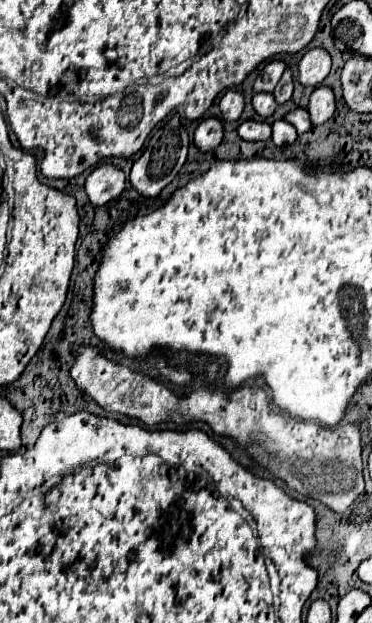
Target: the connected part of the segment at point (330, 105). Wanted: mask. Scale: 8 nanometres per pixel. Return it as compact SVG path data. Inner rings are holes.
M323 85L317 87L311 93L307 111L309 111L309 117L311 117L311 127L319 127L327 119L331 119L333 117L333 111L335 111L333 91L329 87L323 87Z

